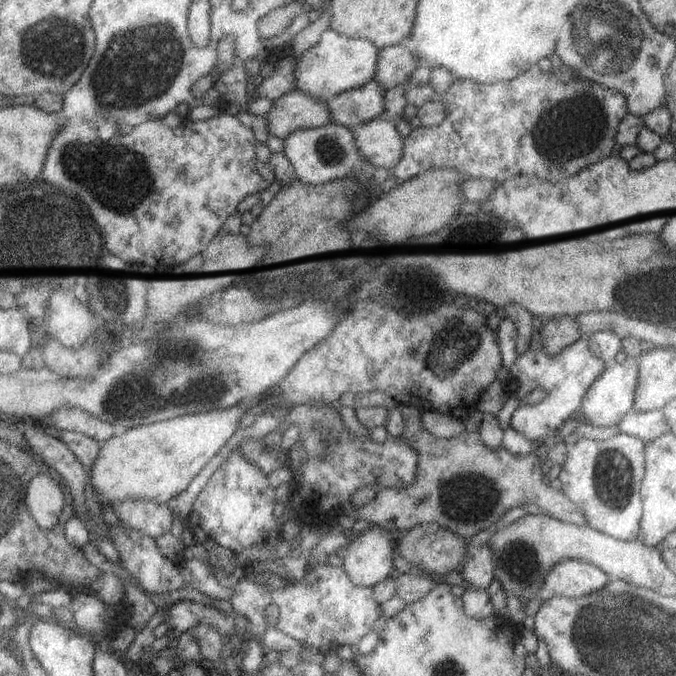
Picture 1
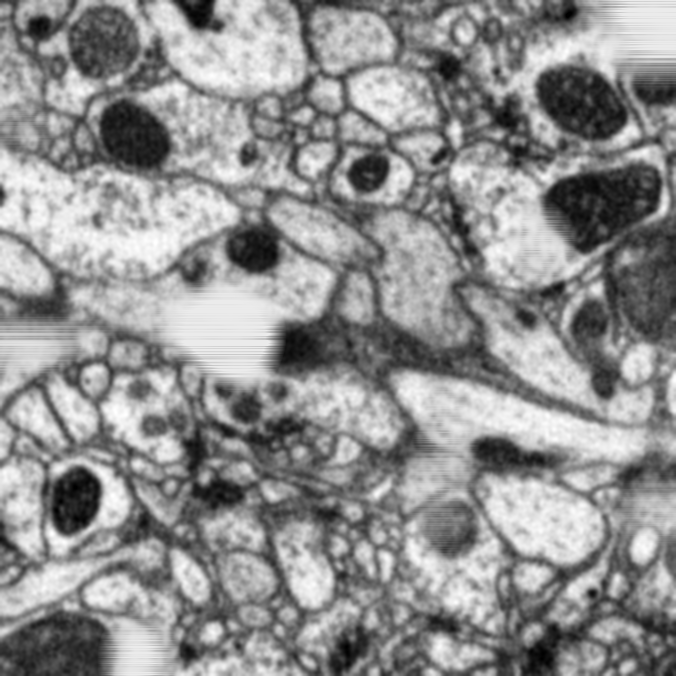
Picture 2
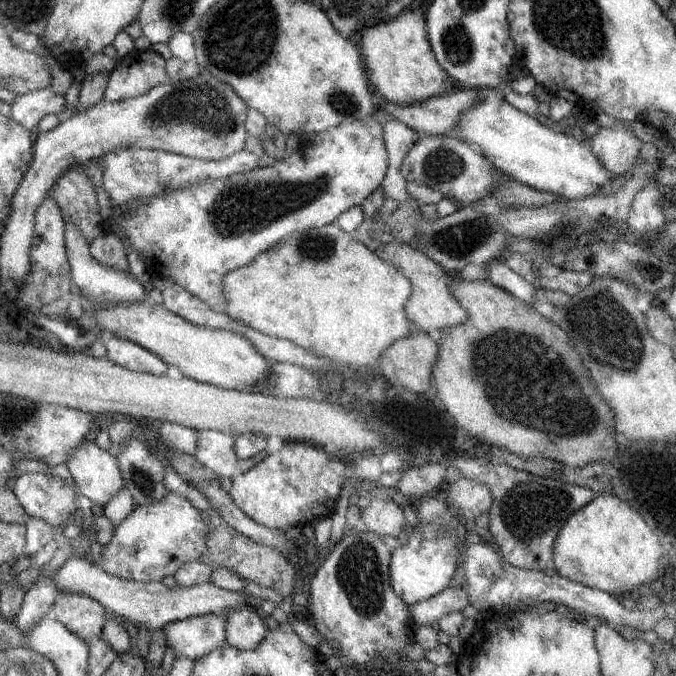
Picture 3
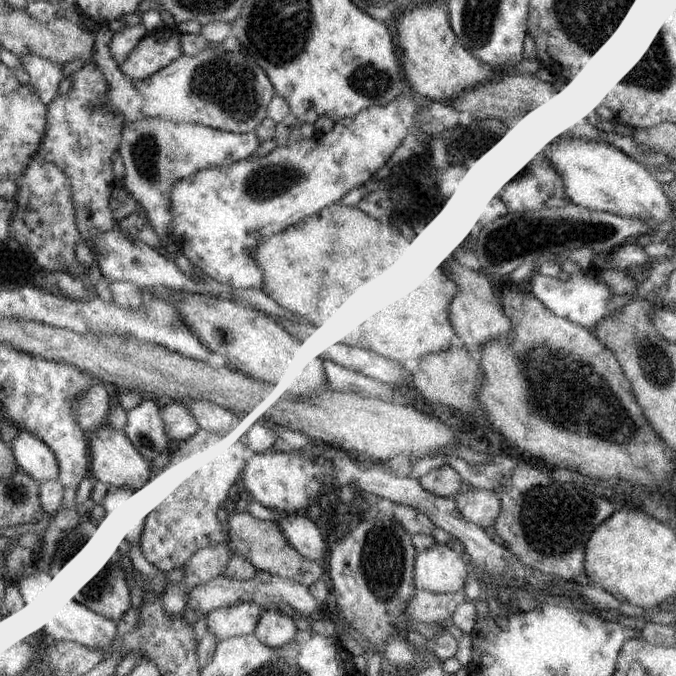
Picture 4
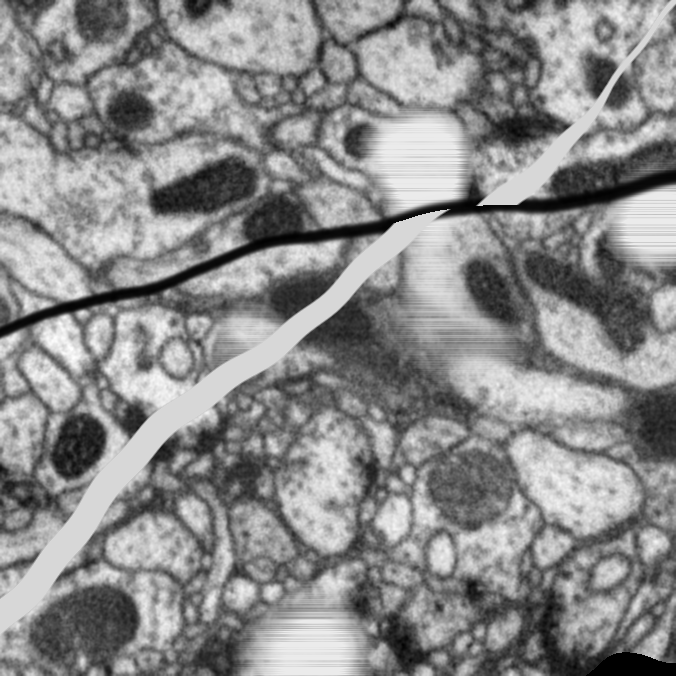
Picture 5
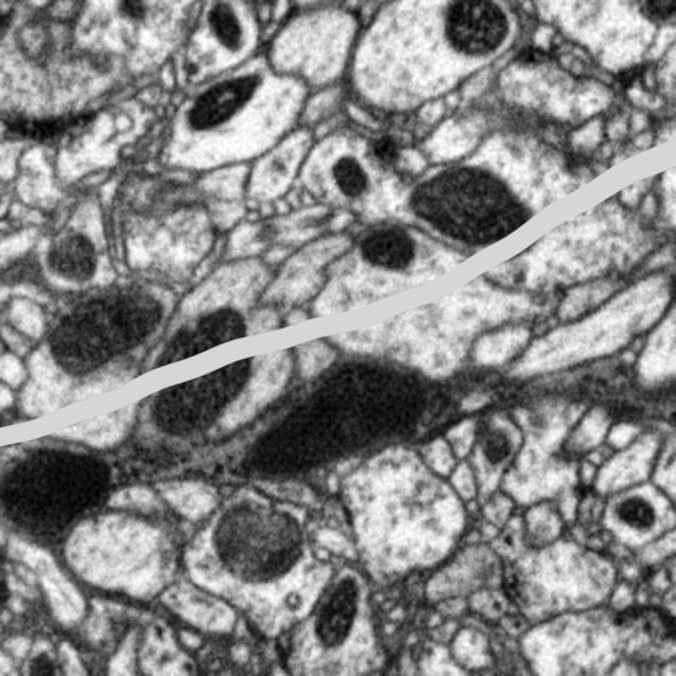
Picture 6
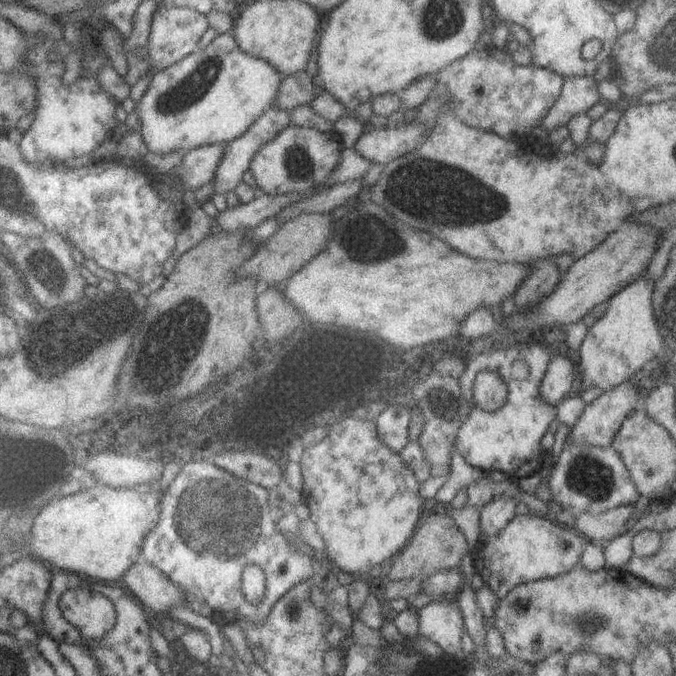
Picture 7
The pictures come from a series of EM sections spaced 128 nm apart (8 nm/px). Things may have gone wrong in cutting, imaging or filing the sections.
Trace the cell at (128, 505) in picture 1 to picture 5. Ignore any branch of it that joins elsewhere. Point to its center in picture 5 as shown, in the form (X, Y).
(550, 546)

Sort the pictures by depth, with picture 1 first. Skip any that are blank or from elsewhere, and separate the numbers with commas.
1, 2, 5, 7, 6, 3, 4

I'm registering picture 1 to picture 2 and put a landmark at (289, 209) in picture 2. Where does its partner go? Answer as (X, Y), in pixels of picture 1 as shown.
(412, 198)

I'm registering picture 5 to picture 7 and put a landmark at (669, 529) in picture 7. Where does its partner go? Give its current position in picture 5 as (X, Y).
(3, 507)

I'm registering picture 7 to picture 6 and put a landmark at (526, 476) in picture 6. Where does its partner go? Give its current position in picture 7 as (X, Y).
(483, 448)

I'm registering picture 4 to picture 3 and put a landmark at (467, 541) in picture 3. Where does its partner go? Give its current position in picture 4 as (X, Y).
(486, 541)

